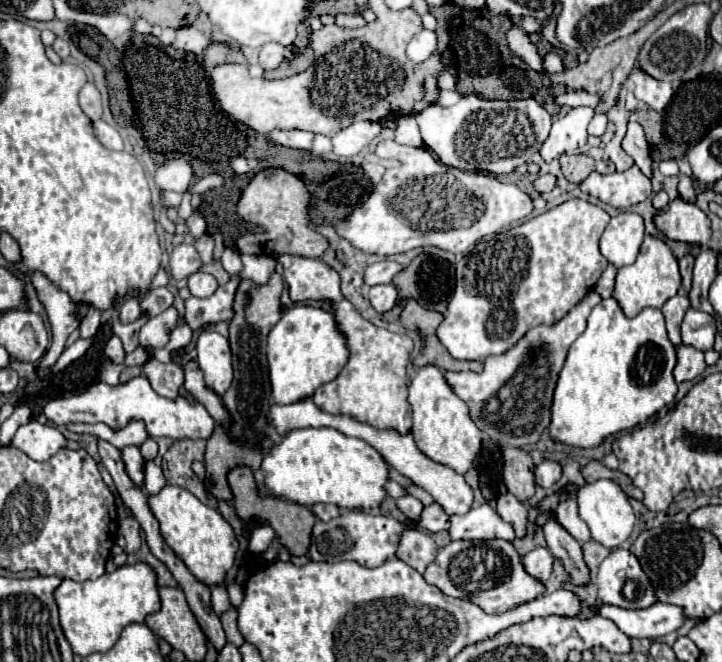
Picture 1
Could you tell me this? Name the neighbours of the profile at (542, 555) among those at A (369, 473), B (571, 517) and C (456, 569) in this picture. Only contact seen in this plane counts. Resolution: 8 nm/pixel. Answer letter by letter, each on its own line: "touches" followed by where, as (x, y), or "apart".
A: apart
B: apart
C: touches (527, 572)

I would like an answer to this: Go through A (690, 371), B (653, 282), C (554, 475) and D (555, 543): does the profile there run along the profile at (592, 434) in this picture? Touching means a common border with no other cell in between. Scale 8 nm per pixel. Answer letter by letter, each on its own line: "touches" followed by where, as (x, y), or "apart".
A: touches (674, 366)
B: touches (634, 315)
C: apart
D: apart

